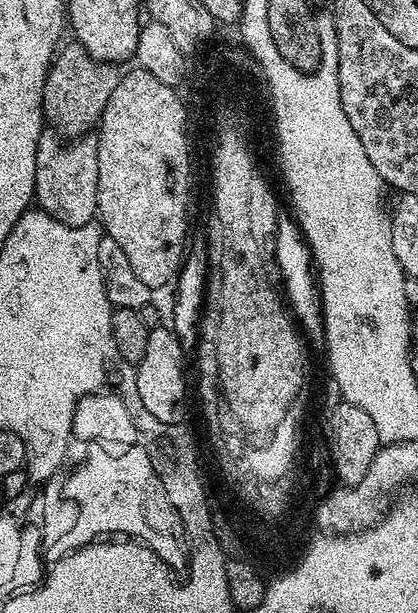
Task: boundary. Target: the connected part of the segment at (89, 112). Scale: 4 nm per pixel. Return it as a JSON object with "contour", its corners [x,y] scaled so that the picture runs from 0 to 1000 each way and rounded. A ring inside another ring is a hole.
{"contour":[[[163,69],[163,75],[148,73],[122,96],[103,145],[103,189],[110,204],[144,225],[177,228],[220,217],[234,207],[251,170],[261,170],[261,157],[270,144],[280,144],[289,114],[273,101],[237,101],[213,91],[191,69]]]}

